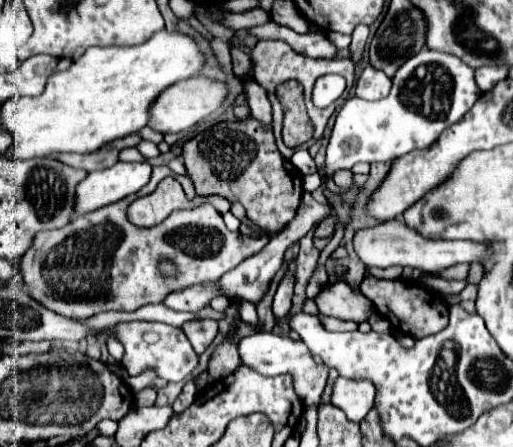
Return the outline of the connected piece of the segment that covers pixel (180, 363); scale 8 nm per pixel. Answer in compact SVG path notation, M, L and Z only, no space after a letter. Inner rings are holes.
M118 322L116 326L110 326L106 330L102 330L96 338L100 344L108 342L108 336L118 338L118 342L122 342L124 346L124 358L122 358L122 366L126 368L126 372L130 376L136 376L140 372L144 372L146 368L154 368L158 378L166 380L166 382L180 382L184 378L188 378L194 368L198 366L198 354L194 352L190 340L186 338L186 334L182 332L182 328L170 326L170 324L162 324L162 322Z

